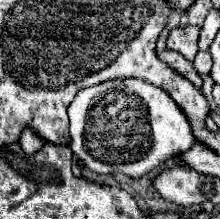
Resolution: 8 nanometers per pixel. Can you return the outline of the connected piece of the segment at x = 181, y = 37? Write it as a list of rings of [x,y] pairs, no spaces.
[[[186,25],[186,27],[176,27],[168,35],[168,49],[182,53],[188,61],[194,61],[198,53],[198,35],[200,27],[198,25]]]

